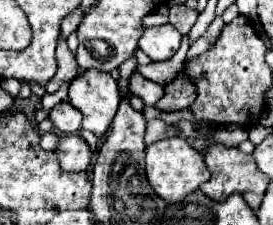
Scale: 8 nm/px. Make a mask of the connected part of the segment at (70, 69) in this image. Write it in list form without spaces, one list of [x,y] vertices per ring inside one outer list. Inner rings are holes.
[[[63,38],[57,44],[57,64],[59,64],[59,68],[57,68],[55,76],[45,84],[45,92],[55,92],[63,82],[73,80],[77,74],[77,68],[79,68],[75,56],[69,52],[67,42]]]

